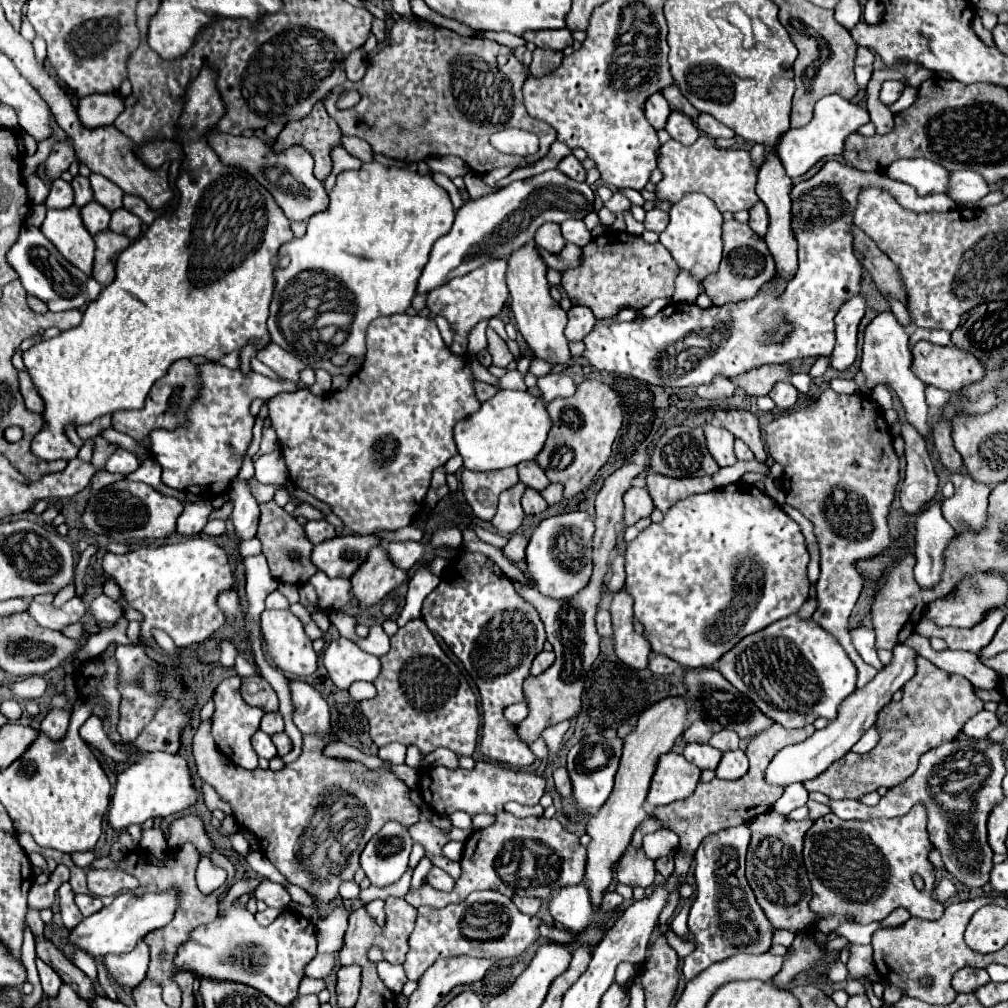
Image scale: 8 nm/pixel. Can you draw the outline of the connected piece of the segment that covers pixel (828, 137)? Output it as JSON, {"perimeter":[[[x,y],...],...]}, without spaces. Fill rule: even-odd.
{"perimeter":[[[826,95],[814,105],[814,115],[812,115],[810,123],[800,129],[788,129],[778,139],[774,153],[780,159],[788,177],[792,177],[792,179],[802,177],[822,157],[840,155],[844,149],[844,139],[868,121],[870,121],[870,117],[864,107],[850,103],[850,101],[842,99],[840,95]]]}

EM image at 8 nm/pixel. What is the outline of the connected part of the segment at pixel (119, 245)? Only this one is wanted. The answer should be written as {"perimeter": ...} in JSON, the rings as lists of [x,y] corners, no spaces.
{"perimeter":[[[106,229],[106,231],[96,233],[94,241],[96,241],[96,253],[94,253],[94,273],[92,273],[92,277],[100,285],[106,287],[114,281],[116,257],[130,245],[130,239],[126,235],[120,235],[120,233]]]}

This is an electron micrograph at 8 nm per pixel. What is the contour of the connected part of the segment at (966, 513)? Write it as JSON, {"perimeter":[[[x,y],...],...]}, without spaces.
{"perimeter":[[[966,473],[950,475],[950,481],[956,487],[954,497],[942,501],[942,515],[954,527],[958,535],[962,533],[980,533],[988,519],[988,495],[990,487],[976,483]]]}

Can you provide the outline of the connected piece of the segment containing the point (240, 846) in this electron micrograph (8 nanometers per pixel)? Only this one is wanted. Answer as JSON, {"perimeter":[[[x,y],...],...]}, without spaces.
{"perimeter":[[[239,831],[230,836],[230,843],[234,851],[236,851],[241,856],[248,854],[250,849],[250,844]]]}

